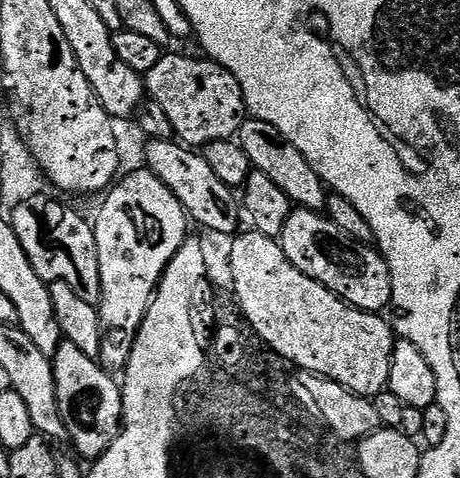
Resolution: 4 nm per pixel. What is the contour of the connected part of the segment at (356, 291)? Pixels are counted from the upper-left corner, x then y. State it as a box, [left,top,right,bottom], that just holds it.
[279,208,392,314]

